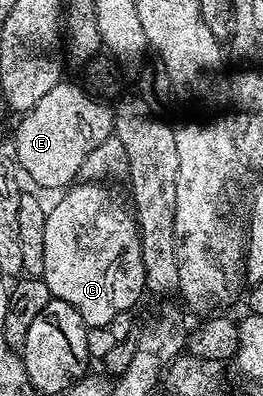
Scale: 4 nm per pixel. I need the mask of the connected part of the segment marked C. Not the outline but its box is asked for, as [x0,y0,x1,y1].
[41,181,146,328]

